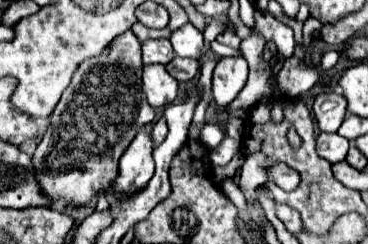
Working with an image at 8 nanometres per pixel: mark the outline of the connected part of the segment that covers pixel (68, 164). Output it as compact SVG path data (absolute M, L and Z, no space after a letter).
M131 31L119 35L103 51L101 57L83 61L83 65L79 65L71 85L65 89L61 101L51 113L49 127L33 153L33 165L37 171L39 187L43 189L45 197L51 197L49 207L53 207L55 203L63 203L65 207L81 207L99 193L111 189L111 181L115 181L119 173L119 157L125 153L137 131L143 125L151 123L151 105L147 103L141 91L141 71L141 43Z

